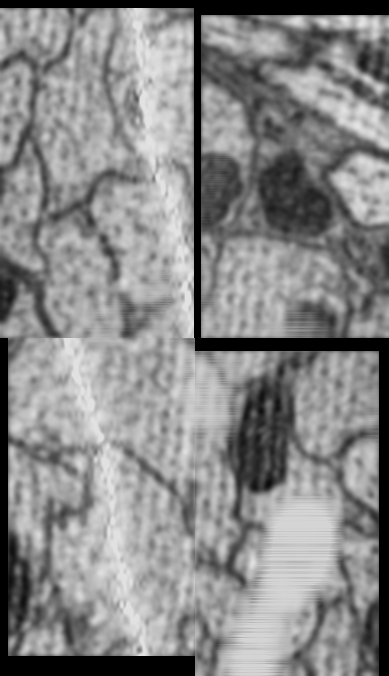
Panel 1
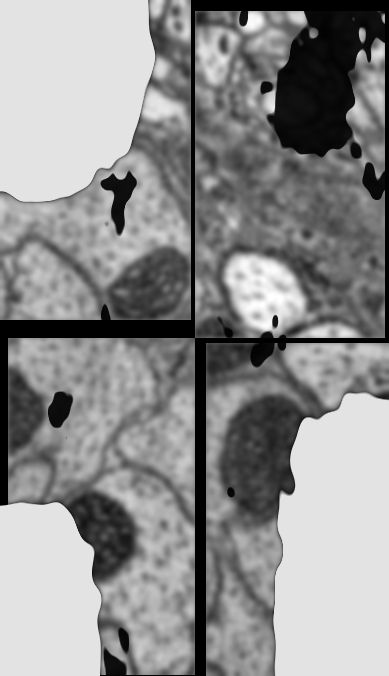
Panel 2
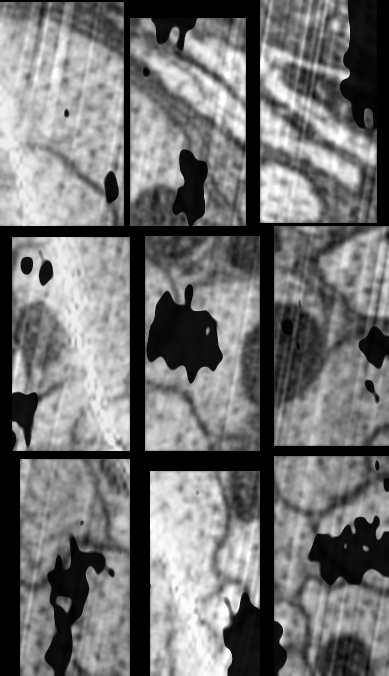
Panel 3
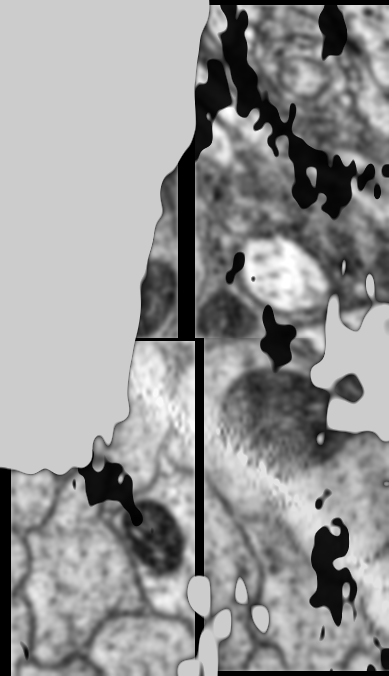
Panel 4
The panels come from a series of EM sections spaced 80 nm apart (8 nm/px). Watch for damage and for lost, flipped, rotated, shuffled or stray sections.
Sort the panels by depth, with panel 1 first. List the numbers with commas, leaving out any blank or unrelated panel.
1, 3, 4, 2

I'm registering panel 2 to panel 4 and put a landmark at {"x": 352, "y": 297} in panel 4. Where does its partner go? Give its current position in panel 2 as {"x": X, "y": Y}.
{"x": 334, "y": 317}

